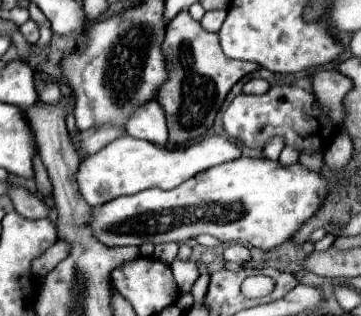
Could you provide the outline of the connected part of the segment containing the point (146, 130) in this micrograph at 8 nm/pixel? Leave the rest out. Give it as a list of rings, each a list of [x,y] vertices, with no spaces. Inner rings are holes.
[[[157,99],[139,105],[139,109],[135,109],[135,113],[131,113],[127,119],[125,129],[131,137],[147,139],[155,145],[167,145],[165,111]]]

